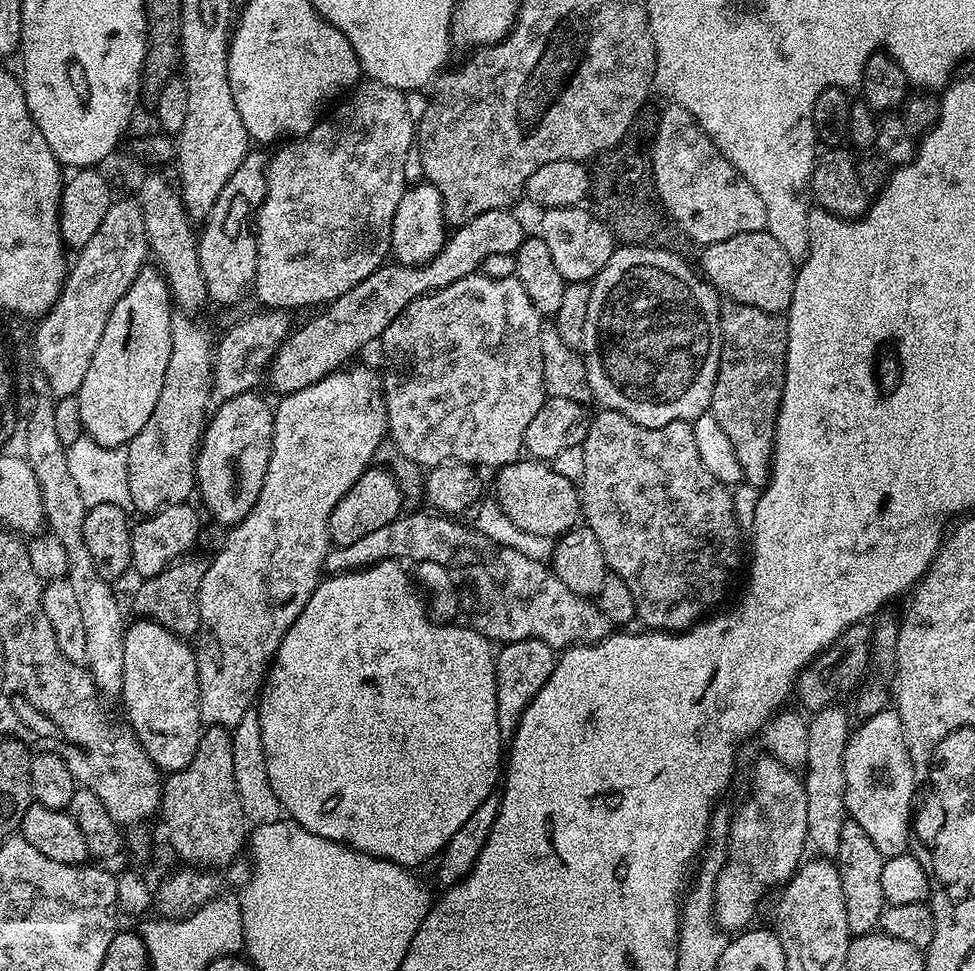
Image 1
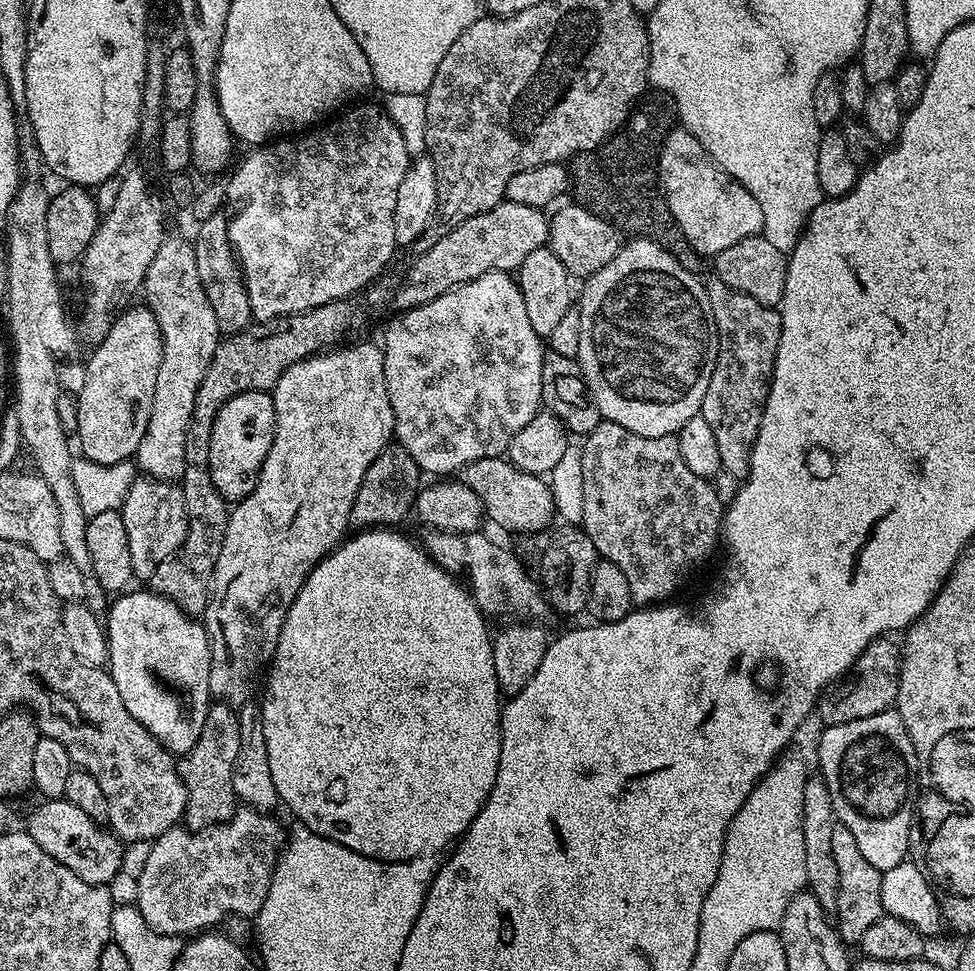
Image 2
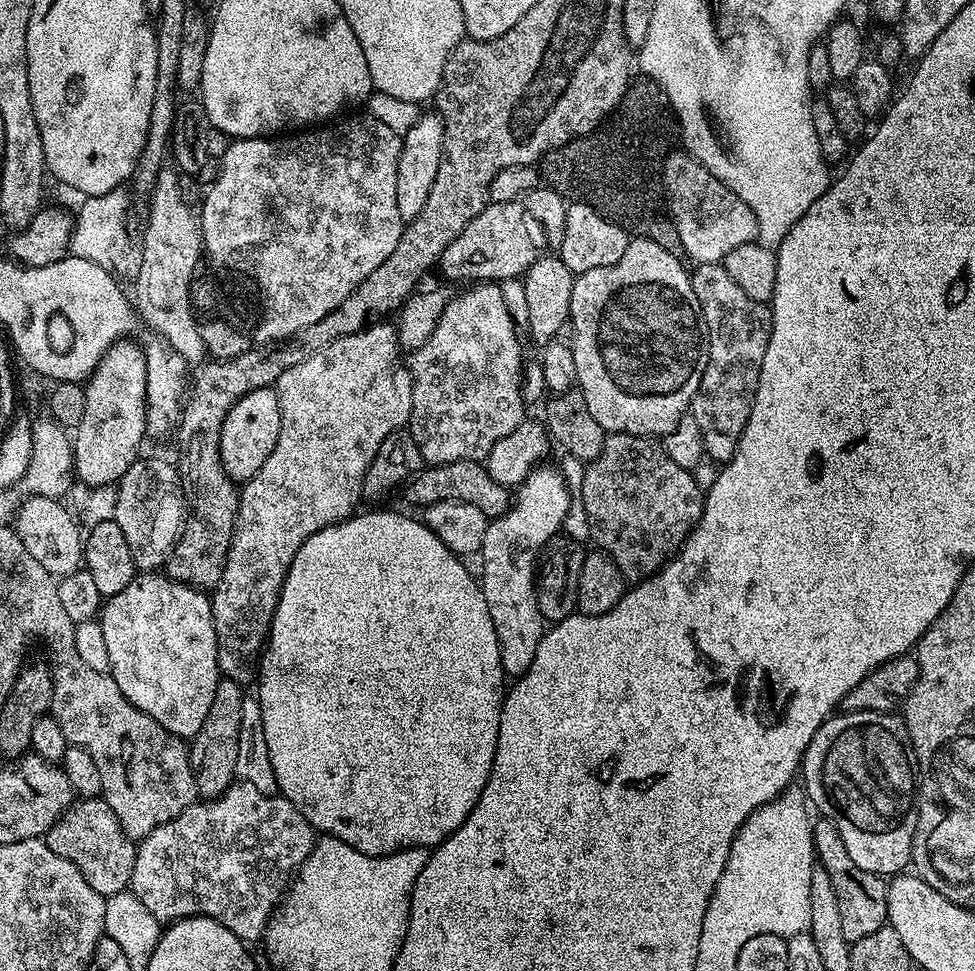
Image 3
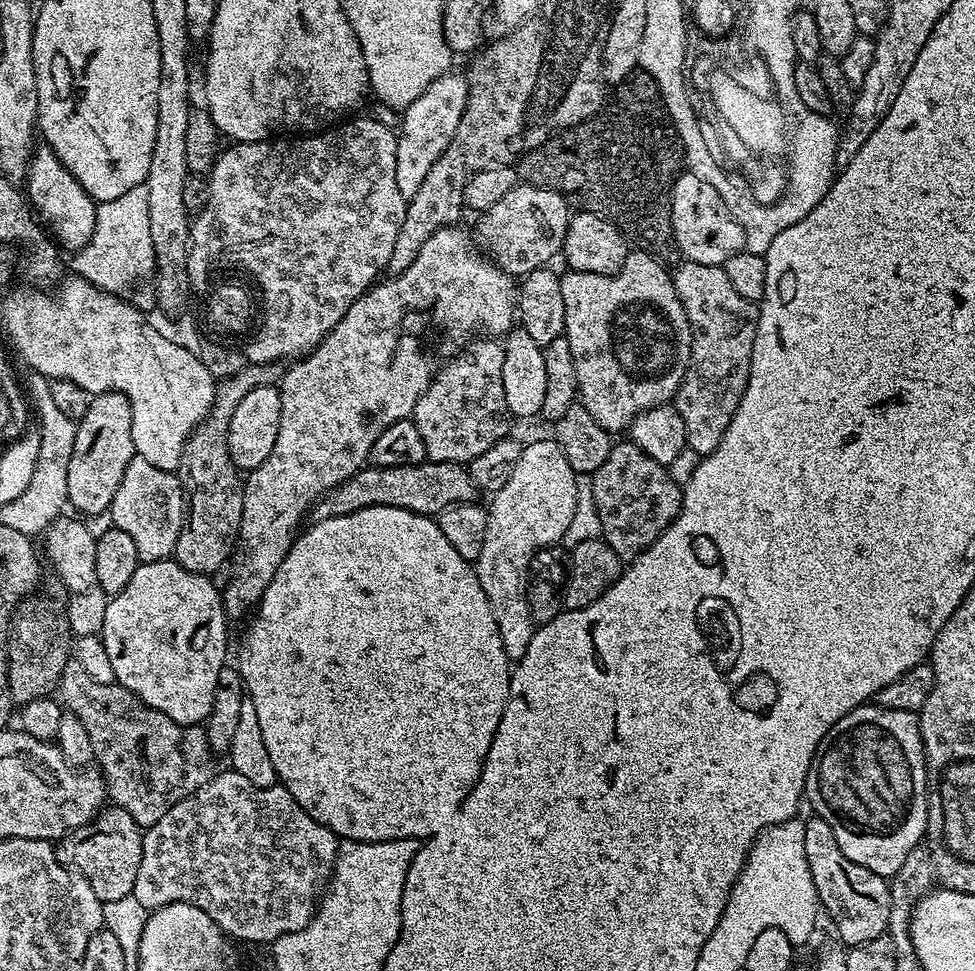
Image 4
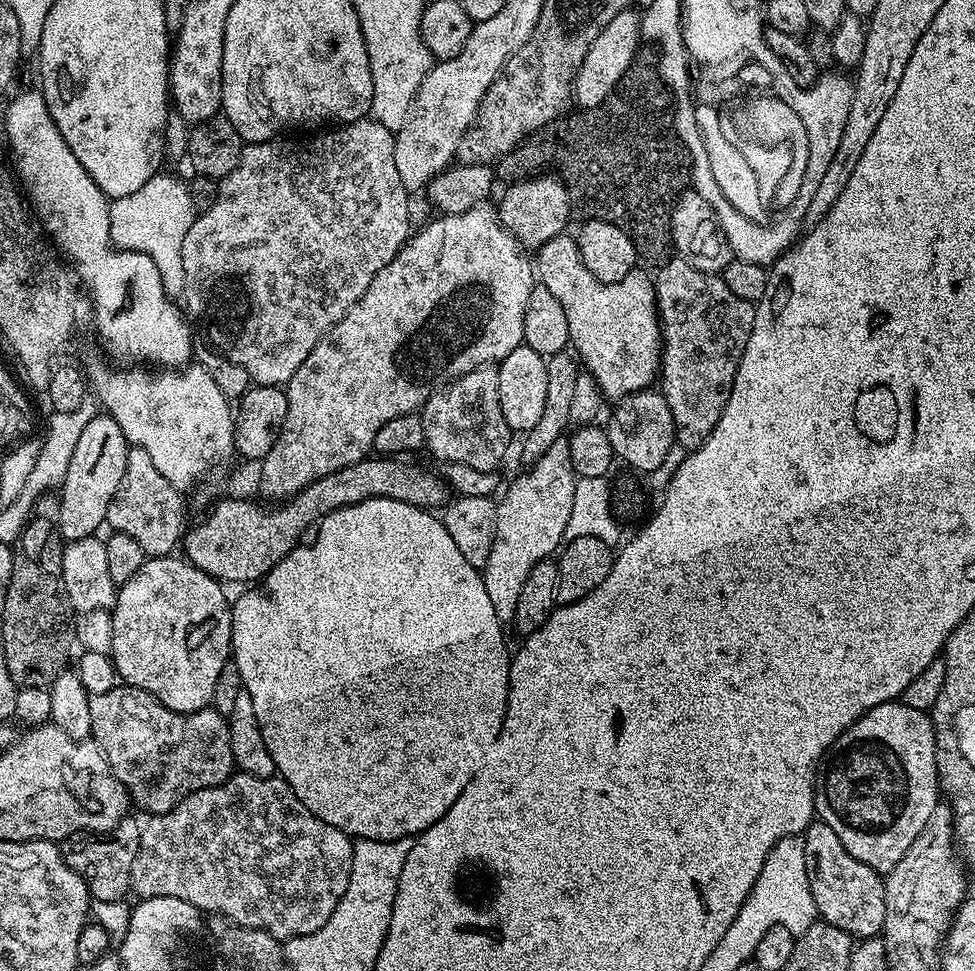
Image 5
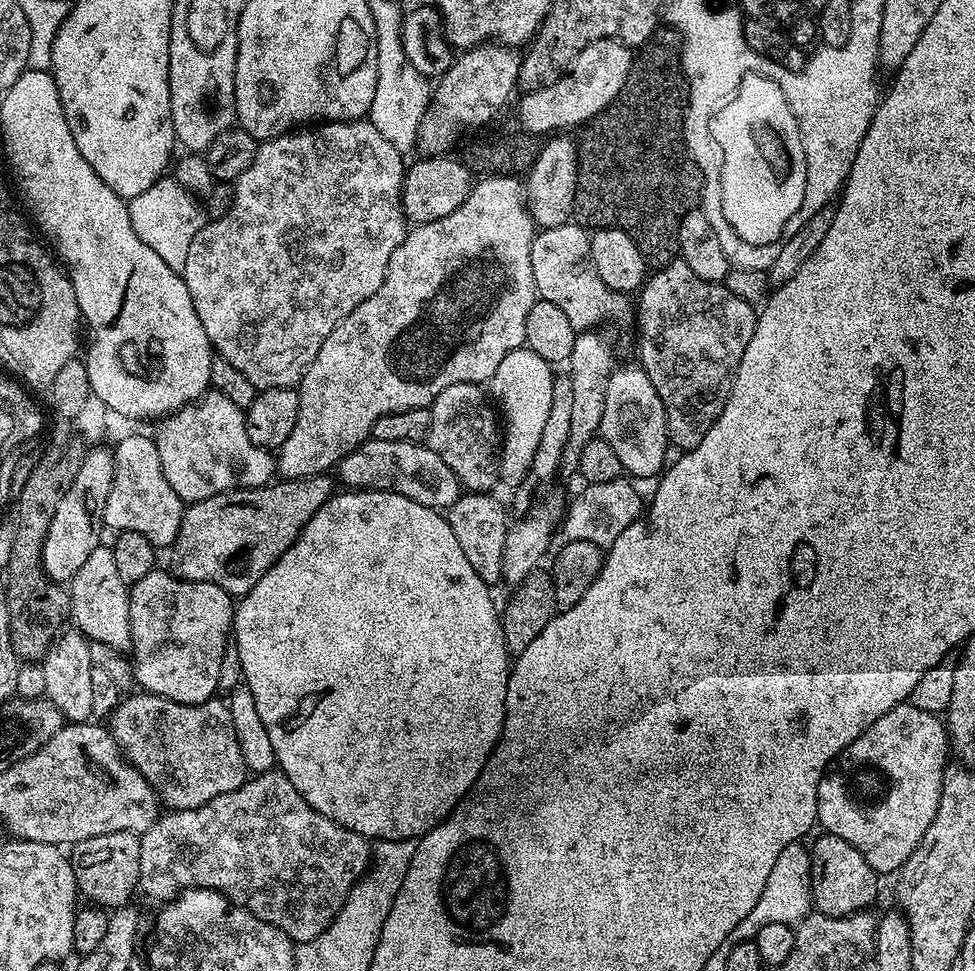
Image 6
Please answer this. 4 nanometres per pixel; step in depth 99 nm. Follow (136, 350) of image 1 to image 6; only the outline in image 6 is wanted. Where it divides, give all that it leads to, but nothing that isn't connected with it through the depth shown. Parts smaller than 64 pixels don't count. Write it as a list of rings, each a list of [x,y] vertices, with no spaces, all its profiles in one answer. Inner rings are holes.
[[[92,446],[83,453],[82,466],[74,477],[74,486],[62,494],[58,510],[54,510],[54,522],[46,530],[46,542],[42,546],[42,572],[47,579],[67,585],[82,570],[82,562],[99,547],[99,530],[104,526],[106,498],[110,498],[110,486],[114,486],[114,458],[111,447]]]

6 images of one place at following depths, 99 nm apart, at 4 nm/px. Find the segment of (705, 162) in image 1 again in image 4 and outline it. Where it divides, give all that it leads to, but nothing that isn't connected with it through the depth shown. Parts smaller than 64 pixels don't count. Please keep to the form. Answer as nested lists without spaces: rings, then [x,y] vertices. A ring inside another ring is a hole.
[[[685,176],[677,184],[675,209],[674,236],[678,238],[678,246],[687,259],[723,266],[734,253],[745,251],[742,226],[737,221],[732,221],[719,196],[708,184]]]

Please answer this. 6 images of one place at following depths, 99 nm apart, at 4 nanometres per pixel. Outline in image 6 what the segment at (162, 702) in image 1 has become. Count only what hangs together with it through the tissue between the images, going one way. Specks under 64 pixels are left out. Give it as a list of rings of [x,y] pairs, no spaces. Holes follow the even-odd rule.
[[[154,570],[138,583],[131,585],[130,634],[132,646],[130,663],[137,685],[146,692],[162,698],[170,698],[179,704],[201,704],[213,699],[218,692],[218,670],[222,670],[222,654],[230,643],[234,600],[226,590],[210,582],[182,580],[171,571]]]

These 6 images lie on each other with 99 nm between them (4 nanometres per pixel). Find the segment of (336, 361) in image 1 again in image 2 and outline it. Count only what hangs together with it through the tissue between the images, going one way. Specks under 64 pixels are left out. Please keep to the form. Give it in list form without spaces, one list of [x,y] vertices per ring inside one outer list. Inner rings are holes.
[[[504,200],[498,206],[474,218],[466,218],[466,222],[437,235],[437,240],[409,266],[400,288],[398,284],[393,291],[391,307],[396,307],[396,310],[417,308],[487,272],[515,273],[532,251],[547,245],[549,217],[544,215],[534,206]]]

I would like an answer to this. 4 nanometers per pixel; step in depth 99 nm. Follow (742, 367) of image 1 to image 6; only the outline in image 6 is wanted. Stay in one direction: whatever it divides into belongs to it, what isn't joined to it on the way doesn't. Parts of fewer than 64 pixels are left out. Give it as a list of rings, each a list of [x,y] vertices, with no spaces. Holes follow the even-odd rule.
[[[682,259],[672,260],[664,268],[653,271],[645,279],[638,299],[640,313],[636,316],[636,348],[640,351],[639,367],[643,368],[650,382],[654,382],[658,398],[662,398],[668,442],[682,446],[684,452],[692,452],[694,446],[706,438],[710,426],[718,422],[726,398],[730,398],[738,374],[738,362],[742,362],[742,354],[746,346],[750,346],[750,338],[754,338],[757,309],[750,302],[742,302],[738,294],[730,294],[722,282],[698,278],[698,274],[694,274]]]

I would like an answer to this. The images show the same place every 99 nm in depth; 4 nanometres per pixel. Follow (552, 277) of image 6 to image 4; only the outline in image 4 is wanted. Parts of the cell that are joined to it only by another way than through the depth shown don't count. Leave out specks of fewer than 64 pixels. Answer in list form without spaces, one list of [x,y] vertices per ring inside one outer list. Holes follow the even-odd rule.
[[[643,250],[629,251],[626,262],[613,276],[602,274],[586,274],[585,272],[565,271],[560,276],[562,286],[562,302],[566,305],[566,322],[564,330],[570,342],[570,354],[574,354],[574,370],[578,374],[578,400],[586,410],[590,410],[594,422],[602,426],[610,434],[617,434],[631,425],[633,418],[651,408],[657,408],[669,403],[675,397],[678,386],[688,369],[690,362],[690,350],[692,349],[692,327],[688,321],[686,310],[678,298],[678,290],[674,290],[672,272],[665,265],[661,264],[655,256]]]

